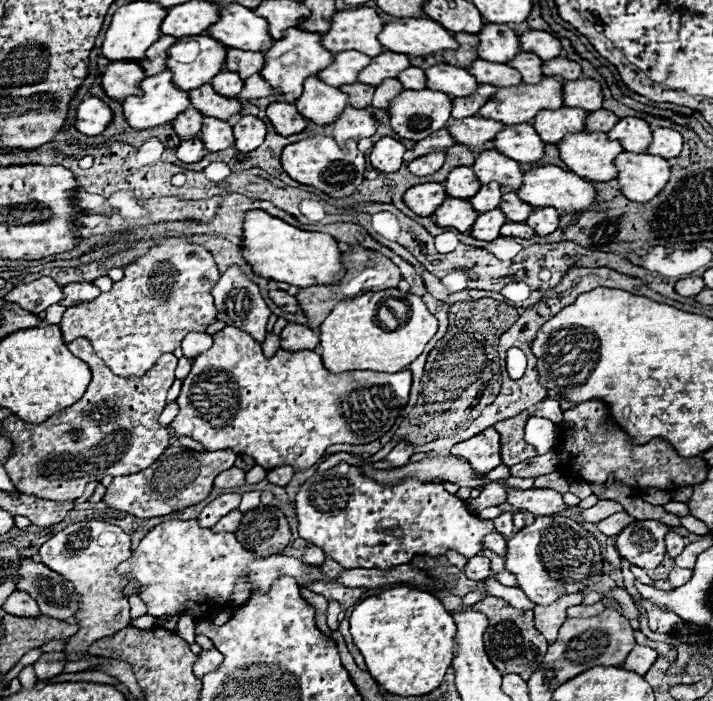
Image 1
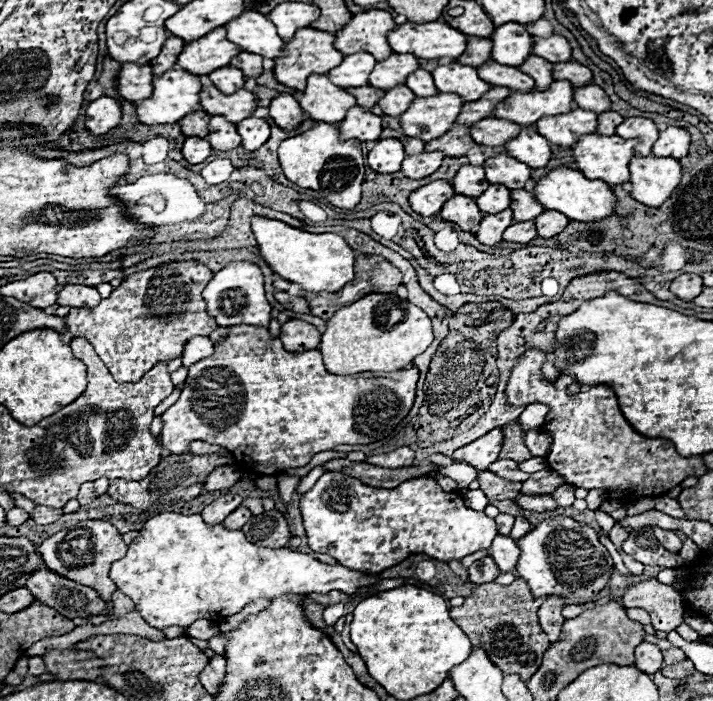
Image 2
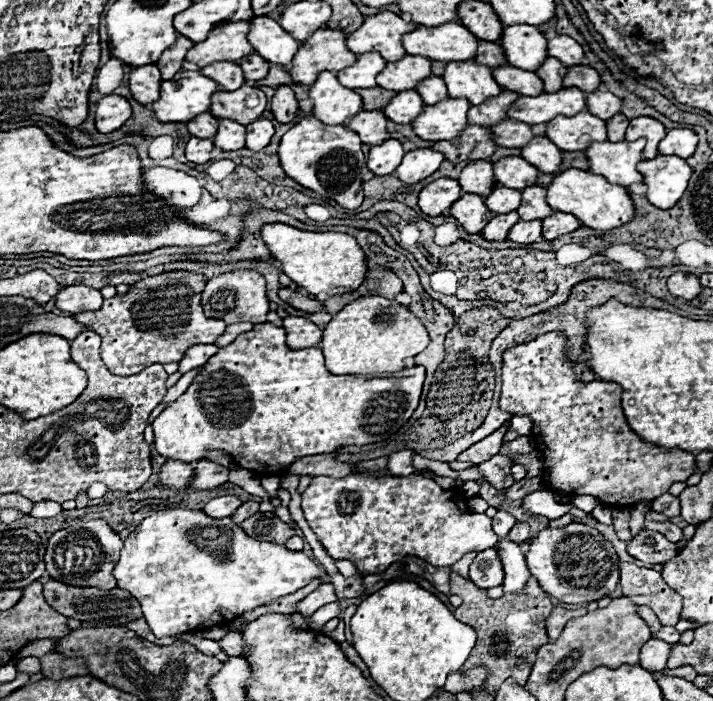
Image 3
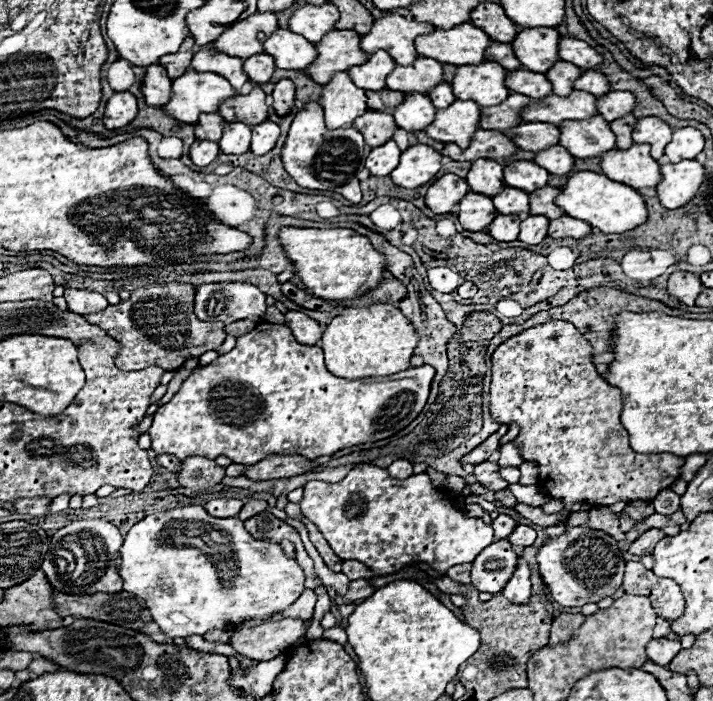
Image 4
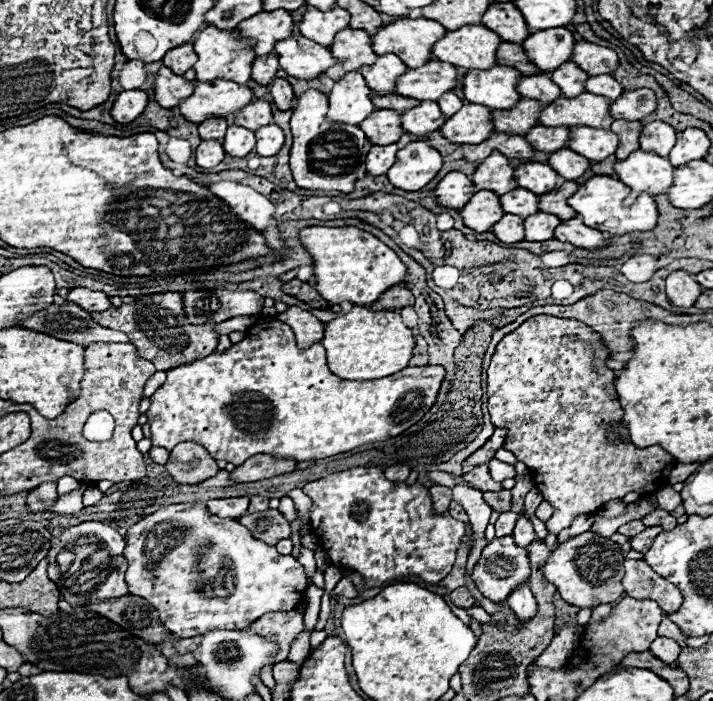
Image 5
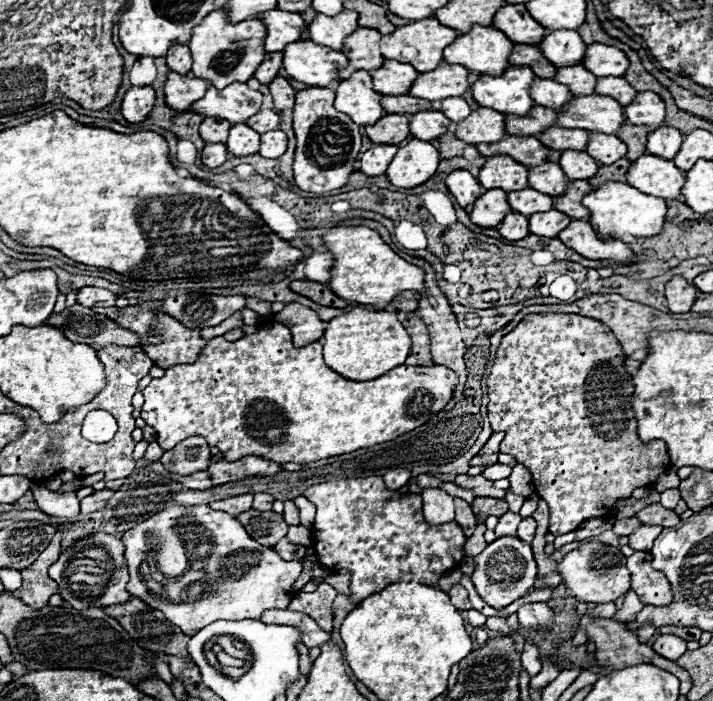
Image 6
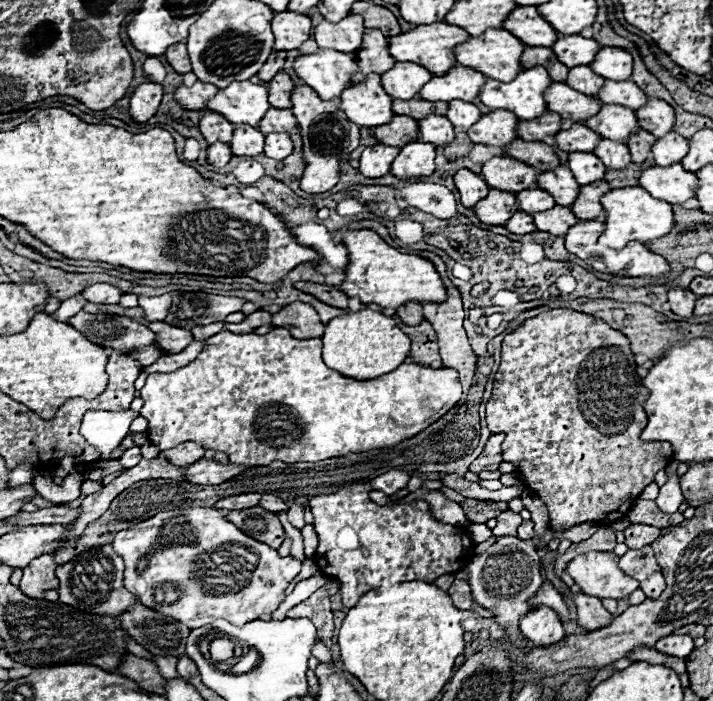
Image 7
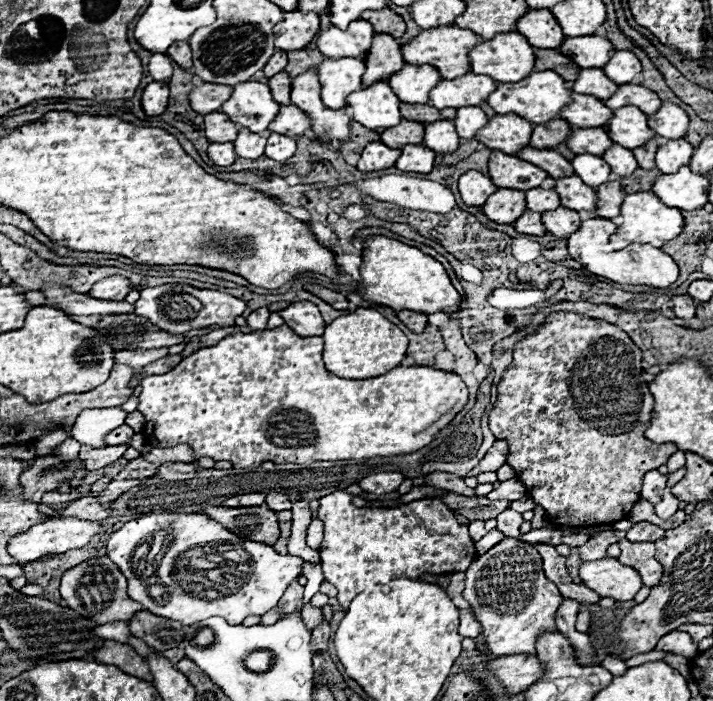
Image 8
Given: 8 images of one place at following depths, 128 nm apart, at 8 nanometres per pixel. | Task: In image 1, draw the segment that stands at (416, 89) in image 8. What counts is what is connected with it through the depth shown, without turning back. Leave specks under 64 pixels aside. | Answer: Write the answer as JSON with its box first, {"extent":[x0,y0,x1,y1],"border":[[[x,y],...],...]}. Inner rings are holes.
{"extent":[316,50,368,86],"border":[[[346,50],[346,52],[338,52],[332,60],[330,66],[322,68],[316,78],[320,78],[322,82],[330,84],[330,86],[344,86],[344,84],[356,84],[358,82],[358,72],[368,66],[368,56],[356,52],[356,50]]]}

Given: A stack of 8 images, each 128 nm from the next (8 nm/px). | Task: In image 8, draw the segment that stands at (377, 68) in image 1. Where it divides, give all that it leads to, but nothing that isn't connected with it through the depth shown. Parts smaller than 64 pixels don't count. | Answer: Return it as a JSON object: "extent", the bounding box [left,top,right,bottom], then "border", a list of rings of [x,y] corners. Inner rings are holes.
{"extent":[430,74,496,108],"border":[[[464,74],[456,80],[440,80],[430,90],[430,104],[434,108],[460,108],[478,106],[492,94],[496,82],[484,74]]]}

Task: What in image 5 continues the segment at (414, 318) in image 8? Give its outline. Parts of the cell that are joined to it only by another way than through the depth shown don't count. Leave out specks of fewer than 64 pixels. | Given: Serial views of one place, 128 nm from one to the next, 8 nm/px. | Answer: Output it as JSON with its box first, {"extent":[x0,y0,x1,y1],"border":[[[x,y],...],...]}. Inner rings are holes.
{"extent":[372,284,414,310],"border":[[[396,284],[396,286],[388,288],[376,300],[376,304],[372,304],[372,308],[374,310],[380,310],[380,308],[404,308],[404,306],[412,306],[412,304],[414,304],[412,292],[404,284]]]}

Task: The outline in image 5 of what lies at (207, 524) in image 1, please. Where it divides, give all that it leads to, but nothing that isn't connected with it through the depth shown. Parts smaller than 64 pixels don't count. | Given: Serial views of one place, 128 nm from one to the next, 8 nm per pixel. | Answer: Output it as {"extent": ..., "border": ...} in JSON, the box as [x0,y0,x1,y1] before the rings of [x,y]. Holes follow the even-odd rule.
{"extent":[206,496,248,518],"border":[[[240,496],[240,498],[216,498],[216,500],[208,500],[206,508],[220,518],[240,518],[246,514],[248,508],[248,498]]]}

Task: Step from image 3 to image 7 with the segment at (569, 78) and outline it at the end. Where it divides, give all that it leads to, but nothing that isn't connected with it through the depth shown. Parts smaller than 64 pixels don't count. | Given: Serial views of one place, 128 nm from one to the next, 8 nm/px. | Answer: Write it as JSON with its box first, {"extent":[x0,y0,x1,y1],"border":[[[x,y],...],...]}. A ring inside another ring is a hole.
{"extent":[598,80,648,110],"border":[[[606,80],[598,98],[604,104],[622,104],[632,110],[636,110],[636,106],[644,106],[644,102],[648,100],[648,96],[632,80],[622,80],[622,82]]]}

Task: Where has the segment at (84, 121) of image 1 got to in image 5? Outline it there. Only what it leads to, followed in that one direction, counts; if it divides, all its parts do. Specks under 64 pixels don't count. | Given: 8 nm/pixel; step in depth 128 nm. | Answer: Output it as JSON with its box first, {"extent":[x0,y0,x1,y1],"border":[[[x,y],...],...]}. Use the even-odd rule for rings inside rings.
{"extent":[110,90,148,124],"border":[[[124,90],[116,96],[114,106],[110,110],[110,116],[118,122],[118,124],[130,124],[132,120],[136,120],[144,108],[148,104],[148,94],[142,90]]]}

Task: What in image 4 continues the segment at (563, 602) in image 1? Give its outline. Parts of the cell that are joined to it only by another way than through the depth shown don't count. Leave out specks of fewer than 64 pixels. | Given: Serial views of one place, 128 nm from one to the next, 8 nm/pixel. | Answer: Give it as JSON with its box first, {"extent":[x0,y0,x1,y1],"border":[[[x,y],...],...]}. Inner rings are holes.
{"extent":[550,614,584,644],"border":[[[560,614],[554,618],[552,622],[552,630],[550,630],[550,644],[558,644],[564,642],[572,636],[574,628],[580,626],[580,622],[584,622],[584,614]]]}

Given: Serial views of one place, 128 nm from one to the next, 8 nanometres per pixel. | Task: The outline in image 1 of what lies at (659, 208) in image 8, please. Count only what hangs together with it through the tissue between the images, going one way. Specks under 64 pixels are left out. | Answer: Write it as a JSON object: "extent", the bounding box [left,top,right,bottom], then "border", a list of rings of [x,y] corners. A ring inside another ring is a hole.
{"extent":[516,166,596,212],"border":[[[540,166],[540,168],[530,168],[528,172],[524,172],[522,176],[522,186],[520,190],[516,190],[520,200],[534,206],[534,208],[556,208],[560,212],[580,212],[580,210],[588,210],[588,206],[592,206],[592,202],[596,200],[594,196],[594,188],[590,182],[586,182],[584,178],[576,176],[574,172],[562,170],[558,166]]]}

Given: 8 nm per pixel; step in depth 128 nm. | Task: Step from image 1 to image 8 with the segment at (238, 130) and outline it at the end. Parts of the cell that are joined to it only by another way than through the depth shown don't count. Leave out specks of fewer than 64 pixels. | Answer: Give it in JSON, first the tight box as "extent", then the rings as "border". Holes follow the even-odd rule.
{"extent":[266,132,296,162],"border":[[[272,132],[268,136],[268,144],[266,144],[266,156],[276,160],[276,162],[286,162],[288,158],[292,158],[296,152],[296,140],[292,136],[284,136],[284,134],[276,134]]]}

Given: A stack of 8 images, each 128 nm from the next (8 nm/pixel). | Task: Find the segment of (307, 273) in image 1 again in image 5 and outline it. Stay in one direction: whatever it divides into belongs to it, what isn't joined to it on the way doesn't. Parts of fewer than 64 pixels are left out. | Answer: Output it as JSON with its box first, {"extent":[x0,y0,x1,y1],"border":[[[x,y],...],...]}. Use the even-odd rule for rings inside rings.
{"extent":[298,226,406,306],"border":[[[308,226],[298,232],[298,238],[314,260],[314,288],[330,304],[352,302],[368,306],[376,302],[376,298],[388,290],[388,286],[406,280],[406,266],[400,262],[400,258],[396,258],[394,250],[388,250],[388,246],[384,246],[376,236],[354,226]]]}

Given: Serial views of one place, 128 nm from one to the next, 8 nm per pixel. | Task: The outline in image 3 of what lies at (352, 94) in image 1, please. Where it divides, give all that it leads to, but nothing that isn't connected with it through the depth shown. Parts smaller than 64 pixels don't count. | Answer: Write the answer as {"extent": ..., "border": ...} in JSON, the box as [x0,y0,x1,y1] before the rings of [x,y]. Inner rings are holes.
{"extent":[354,88,396,110],"border":[[[372,88],[372,90],[354,90],[354,92],[362,96],[364,110],[382,110],[390,102],[390,98],[396,96],[396,94],[392,94],[392,90],[376,90],[376,88]]]}

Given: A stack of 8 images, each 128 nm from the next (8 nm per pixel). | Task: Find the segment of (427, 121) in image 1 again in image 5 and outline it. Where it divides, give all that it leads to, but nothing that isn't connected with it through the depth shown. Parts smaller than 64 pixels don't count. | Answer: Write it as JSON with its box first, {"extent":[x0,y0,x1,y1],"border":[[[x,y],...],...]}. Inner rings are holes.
{"extent":[440,104,492,144],"border":[[[464,104],[440,126],[440,134],[452,144],[480,144],[492,134],[490,110],[480,104]]]}

